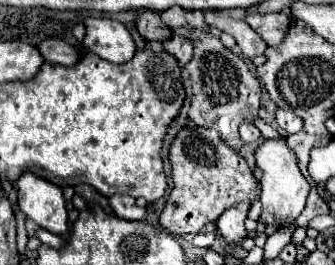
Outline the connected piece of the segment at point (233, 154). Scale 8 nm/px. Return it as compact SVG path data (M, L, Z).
M180 128L180 132L174 136L172 146L168 150L170 166L172 166L172 182L174 188L170 196L166 198L166 206L160 212L158 224L170 232L170 234L198 234L208 222L214 222L222 210L238 204L238 202L252 202L256 200L256 190L258 190L258 180L254 178L248 162L242 158L242 154L234 148L230 148L216 130L212 128Z

